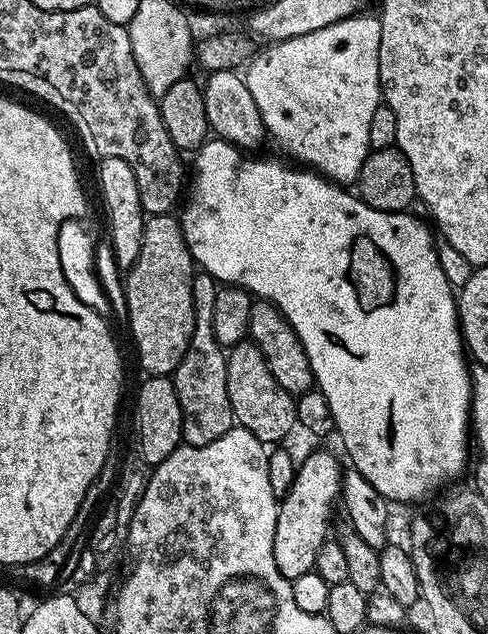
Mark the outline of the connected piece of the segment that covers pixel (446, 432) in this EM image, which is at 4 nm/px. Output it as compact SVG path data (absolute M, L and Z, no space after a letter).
M217 137L207 138L197 148L197 155L194 192L190 195L186 212L180 215L184 241L190 255L195 264L219 284L241 287L251 296L268 300L286 318L288 325L292 325L296 337L300 337L300 345L304 345L304 353L308 353L317 390L322 391L324 397L328 397L328 405L332 405L336 435L342 438L352 466L365 477L368 485L376 488L376 493L395 504L414 503L424 498L433 487L441 488L457 480L454 478L466 467L466 450L470 445L472 447L470 367L458 321L456 291L451 287L448 277L444 277L444 269L440 269L438 248L431 228L426 228L411 213L372 209L353 190L327 179L313 169L293 171L288 164L278 159L254 159L258 157L251 157Z

